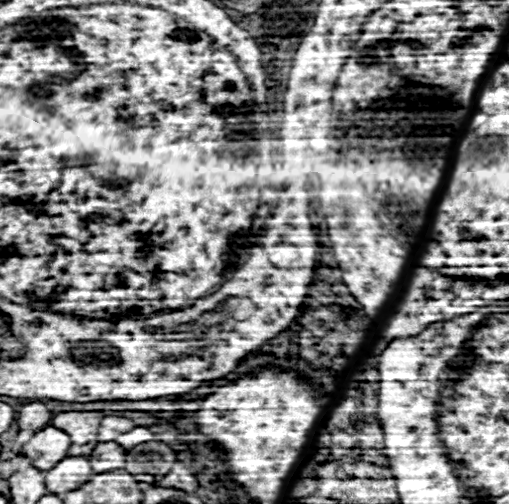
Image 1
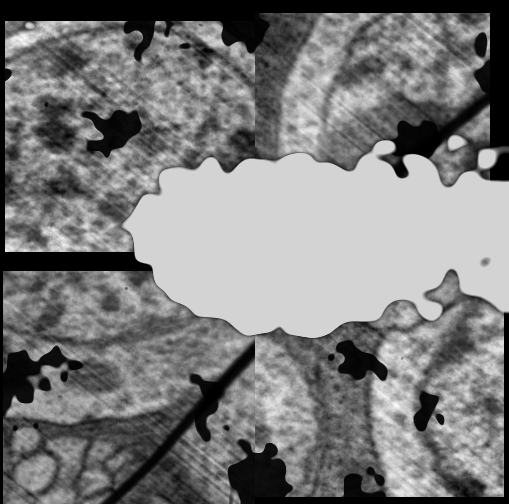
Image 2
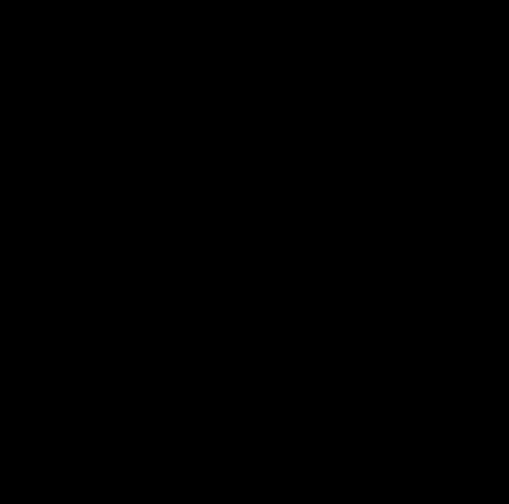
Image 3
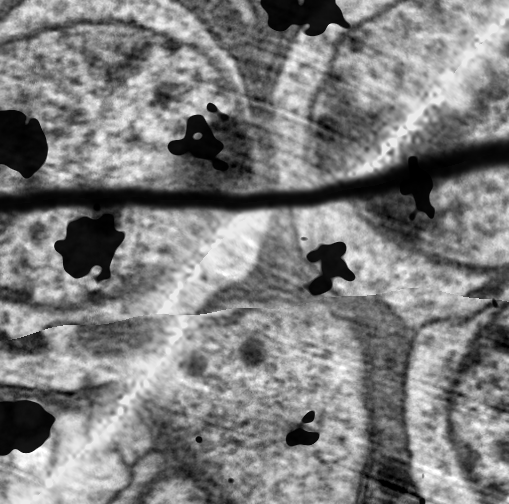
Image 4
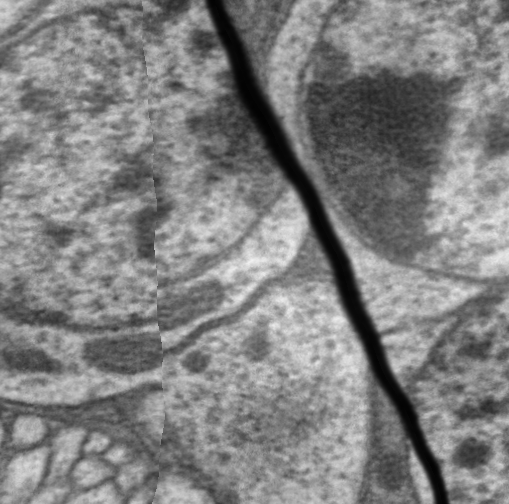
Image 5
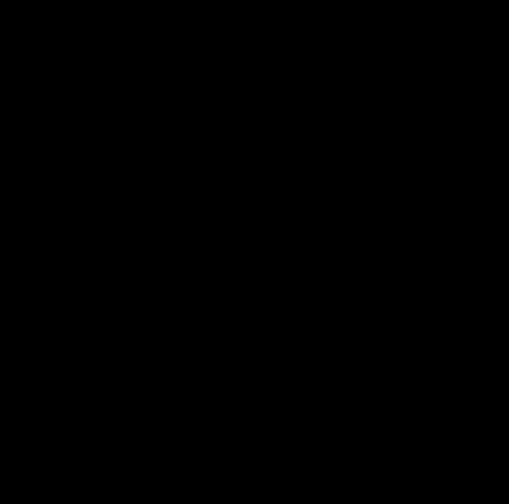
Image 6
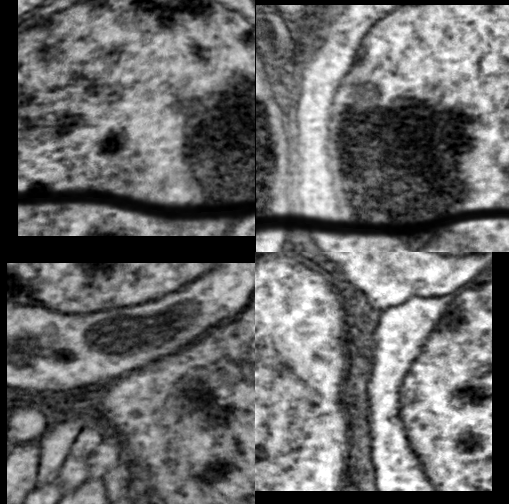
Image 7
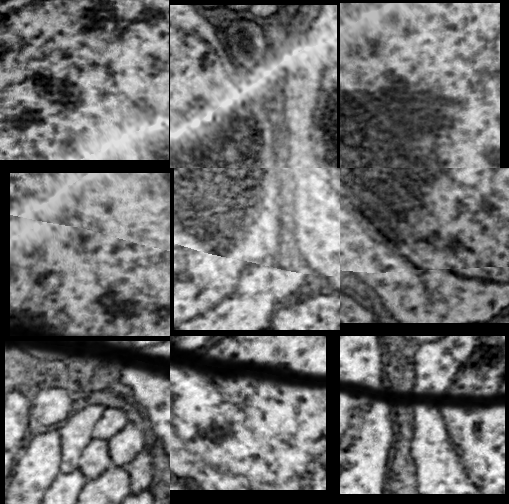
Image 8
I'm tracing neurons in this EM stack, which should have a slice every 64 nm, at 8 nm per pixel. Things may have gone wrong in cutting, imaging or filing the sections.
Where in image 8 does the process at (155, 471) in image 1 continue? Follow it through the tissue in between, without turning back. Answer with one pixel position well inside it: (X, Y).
(141, 471)

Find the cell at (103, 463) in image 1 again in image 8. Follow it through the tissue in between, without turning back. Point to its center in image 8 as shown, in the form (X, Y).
(95, 461)

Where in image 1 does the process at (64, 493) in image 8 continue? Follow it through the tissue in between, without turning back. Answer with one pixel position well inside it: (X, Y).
(65, 478)

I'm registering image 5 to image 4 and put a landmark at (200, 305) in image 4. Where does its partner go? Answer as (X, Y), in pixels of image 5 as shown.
(239, 306)

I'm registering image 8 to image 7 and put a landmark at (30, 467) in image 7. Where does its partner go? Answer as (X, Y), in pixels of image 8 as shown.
(55, 448)

